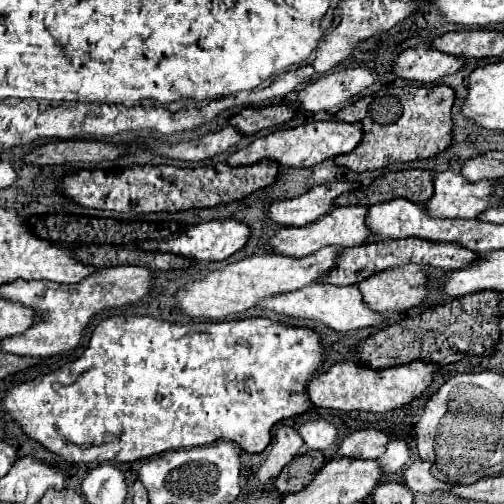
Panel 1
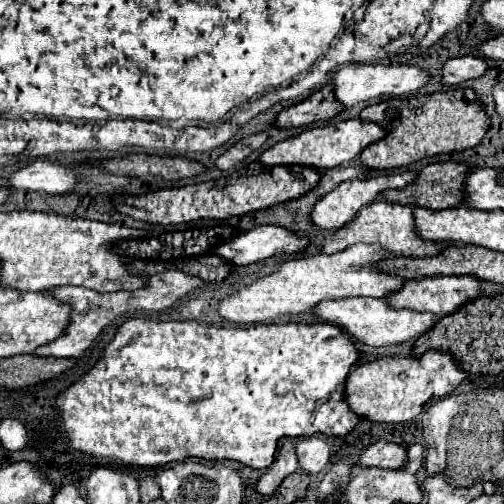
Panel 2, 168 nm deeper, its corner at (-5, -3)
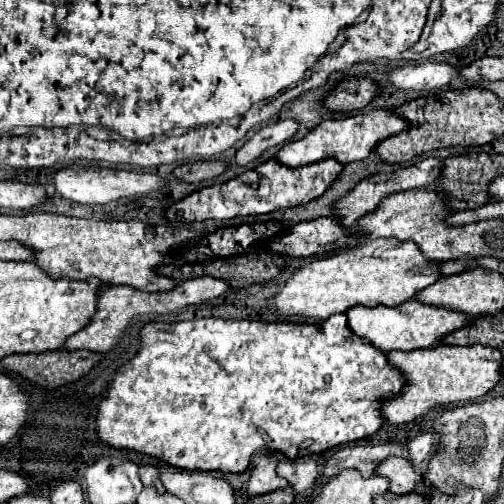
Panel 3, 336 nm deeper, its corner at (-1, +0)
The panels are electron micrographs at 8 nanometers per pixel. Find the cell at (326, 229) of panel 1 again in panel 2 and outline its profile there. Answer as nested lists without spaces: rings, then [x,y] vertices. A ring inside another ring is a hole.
[[[371,202],[371,204],[363,206],[355,214],[355,218],[345,224],[345,228],[339,228],[339,230],[331,232],[329,238],[325,238],[325,242],[319,250],[325,252],[325,254],[333,254],[333,252],[345,250],[347,246],[359,244],[359,242],[385,246],[385,250],[389,250],[389,254],[395,254],[395,256],[429,256],[429,254],[433,256],[433,254],[443,250],[443,244],[425,242],[415,234],[413,212],[411,212],[409,206],[389,204],[389,202]]]

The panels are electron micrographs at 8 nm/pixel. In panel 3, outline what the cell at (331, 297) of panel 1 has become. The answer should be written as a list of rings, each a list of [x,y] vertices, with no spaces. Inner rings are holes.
[[[417,299],[403,303],[401,307],[353,307],[347,311],[349,327],[355,335],[369,339],[383,353],[389,351],[415,351],[435,347],[443,341],[445,335],[469,325],[473,319],[461,311],[453,311],[447,307],[425,305]]]

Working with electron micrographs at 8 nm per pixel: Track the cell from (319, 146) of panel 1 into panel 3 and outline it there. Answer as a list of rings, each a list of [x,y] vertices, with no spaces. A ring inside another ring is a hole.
[[[371,111],[371,113],[361,113],[361,115],[353,115],[353,117],[345,117],[345,119],[337,119],[337,121],[323,121],[321,125],[317,125],[313,131],[309,131],[303,139],[299,141],[291,141],[287,143],[279,155],[277,161],[289,167],[299,167],[299,165],[309,165],[321,159],[331,159],[335,157],[339,163],[351,163],[351,161],[361,161],[365,159],[383,139],[397,135],[401,131],[409,129],[409,123],[393,113],[393,111]]]

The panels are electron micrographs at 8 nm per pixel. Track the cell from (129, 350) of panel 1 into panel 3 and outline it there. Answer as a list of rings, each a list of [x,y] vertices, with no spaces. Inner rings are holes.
[[[331,315],[325,321],[312,323],[294,323],[290,321],[263,321],[263,320],[237,320],[231,319],[193,319],[193,321],[181,321],[181,323],[147,323],[141,329],[141,349],[139,353],[123,365],[117,373],[115,379],[107,387],[107,399],[101,401],[99,411],[97,411],[97,427],[99,427],[99,437],[113,445],[113,447],[125,447],[137,453],[145,453],[151,457],[157,457],[173,467],[179,469],[199,469],[199,471],[223,471],[223,473],[241,473],[247,469],[249,459],[255,451],[261,449],[261,443],[265,443],[265,449],[281,451],[289,459],[297,459],[305,453],[319,455],[325,453],[337,445],[359,441],[365,437],[371,437],[381,429],[385,423],[381,409],[383,403],[389,397],[395,397],[401,393],[401,387],[407,383],[407,379],[401,375],[399,369],[395,369],[387,355],[379,349],[375,349],[369,341],[357,337],[349,325],[347,325],[347,315]]]

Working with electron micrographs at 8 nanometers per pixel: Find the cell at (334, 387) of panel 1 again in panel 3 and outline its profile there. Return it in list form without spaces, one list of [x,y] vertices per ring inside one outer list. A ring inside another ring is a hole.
[[[441,345],[431,349],[419,349],[413,353],[393,351],[387,357],[397,369],[401,369],[401,373],[407,377],[409,383],[403,389],[403,395],[397,395],[389,399],[389,403],[385,403],[383,415],[389,423],[409,423],[429,413],[433,407],[479,399],[503,379],[501,353],[497,353],[497,349],[493,347],[483,345],[471,345],[471,347]]]

